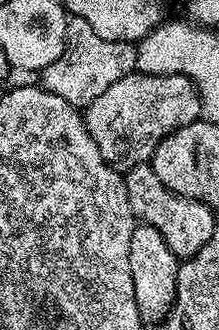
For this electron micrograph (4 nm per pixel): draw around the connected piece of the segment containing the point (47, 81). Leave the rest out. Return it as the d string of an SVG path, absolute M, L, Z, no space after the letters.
M71 16L67 22L67 45L61 54L61 58L57 58L57 62L49 62L49 66L45 66L41 73L41 86L45 91L52 91L58 97L76 106L88 106L94 102L99 95L105 94L106 90L117 82L119 78L136 71L135 67L135 44L126 40L106 40L101 38L101 34L93 31L93 26L89 26L89 22L85 22L85 18L77 18Z

